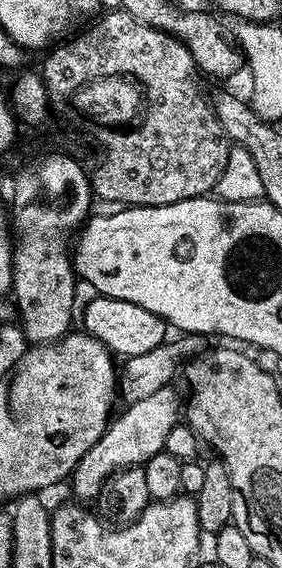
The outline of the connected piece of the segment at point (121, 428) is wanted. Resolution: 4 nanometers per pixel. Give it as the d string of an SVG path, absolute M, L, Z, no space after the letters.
M167 387L146 396L145 399L129 402L125 408L122 414L119 412L107 424L104 435L100 435L100 439L96 439L96 443L92 443L92 447L84 451L84 459L76 463L72 482L74 481L74 493L78 496L75 498L79 502L97 502L102 482L111 473L116 473L120 469L141 467L152 455L163 452L169 432L180 424L180 418L184 413L184 397L182 401L181 395L174 387Z

